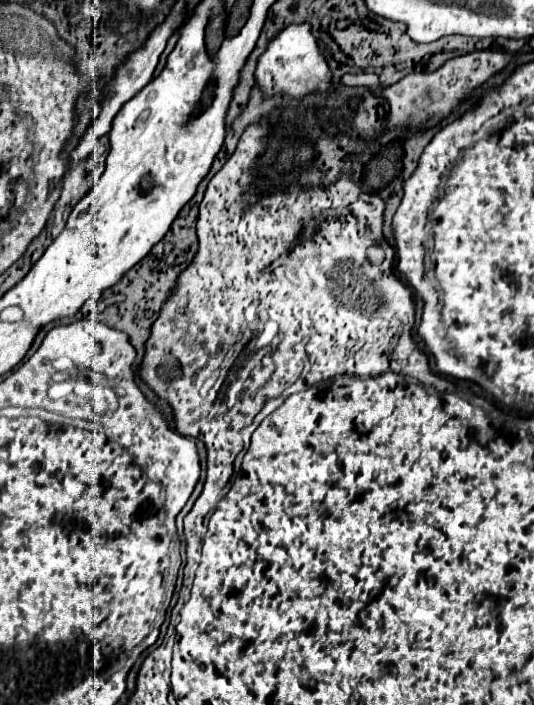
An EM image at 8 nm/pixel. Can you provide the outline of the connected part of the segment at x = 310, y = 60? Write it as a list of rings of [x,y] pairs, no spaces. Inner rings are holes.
[[[288,25],[280,31],[278,37],[274,37],[262,57],[258,59],[256,67],[256,85],[262,89],[266,97],[272,97],[276,93],[286,93],[296,99],[304,99],[312,91],[330,91],[330,69],[316,45],[316,39],[310,33],[310,25]],[[294,91],[302,91],[302,95],[294,95]]]

